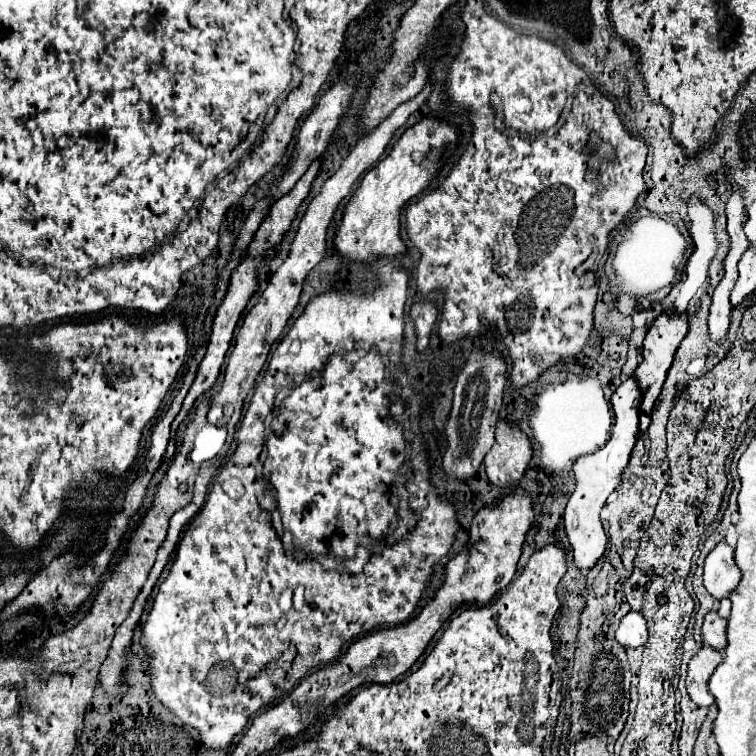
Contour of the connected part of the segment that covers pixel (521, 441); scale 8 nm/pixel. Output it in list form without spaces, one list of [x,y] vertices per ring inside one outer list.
[[[499,421],[495,431],[495,443],[485,455],[485,471],[493,485],[513,489],[521,481],[533,449],[527,435],[519,427],[511,427],[507,421]]]

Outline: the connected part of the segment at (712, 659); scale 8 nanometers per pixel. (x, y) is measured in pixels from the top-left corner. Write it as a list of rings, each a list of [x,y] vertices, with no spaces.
[[[703,647],[691,657],[691,661],[687,665],[685,685],[687,685],[689,697],[695,705],[709,707],[715,703],[713,695],[707,689],[707,683],[709,683],[709,677],[719,663],[721,663],[721,655],[711,647]]]

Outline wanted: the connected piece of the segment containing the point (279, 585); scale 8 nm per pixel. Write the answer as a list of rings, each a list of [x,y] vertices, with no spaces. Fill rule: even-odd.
[[[409,433],[407,437],[413,439],[413,449],[417,451],[419,461],[409,461],[407,473],[411,473],[411,477],[407,475],[405,489],[409,491],[409,505],[413,511],[417,511],[419,521],[415,523],[415,527],[411,527],[409,533],[397,539],[395,545],[383,545],[381,555],[373,553],[369,563],[363,567],[363,573],[359,575],[323,569],[321,563],[313,563],[305,555],[301,555],[299,559],[291,551],[283,549],[283,541],[271,525],[271,511],[259,505],[259,499],[253,491],[253,465],[257,474],[262,473],[260,454],[263,449],[259,441],[255,441],[253,451],[235,451],[219,469],[219,475],[205,499],[205,505],[189,521],[181,541],[177,543],[175,561],[169,569],[169,575],[159,585],[141,639],[141,645],[151,657],[153,693],[183,723],[195,727],[207,747],[225,749],[231,739],[245,729],[249,717],[263,705],[259,695],[251,695],[247,691],[247,681],[253,679],[253,675],[259,675],[259,671],[263,671],[263,667],[267,667],[271,661],[281,657],[283,651],[287,651],[291,645],[297,649],[297,657],[291,665],[293,669],[289,667],[287,671],[285,691],[291,691],[299,683],[299,679],[303,679],[303,675],[307,675],[313,667],[339,659],[341,649],[355,637],[375,631],[377,627],[381,627],[381,623],[405,623],[413,615],[429,583],[433,563],[449,553],[455,541],[453,535],[459,525],[453,507],[447,501],[441,501],[437,497],[437,489],[429,483],[429,471],[425,455],[421,453],[419,439],[413,437],[413,433]],[[231,477],[243,481],[245,493],[239,499],[229,499],[229,495],[221,489],[221,483]],[[287,585],[305,587],[305,605],[301,611],[291,609],[283,613],[279,609],[277,601]]]

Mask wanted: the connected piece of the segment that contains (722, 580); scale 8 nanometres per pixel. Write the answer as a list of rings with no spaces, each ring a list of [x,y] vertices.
[[[723,541],[705,559],[703,585],[709,595],[721,601],[723,597],[729,597],[729,593],[737,587],[739,579],[741,571],[737,569],[733,559],[733,547]]]

